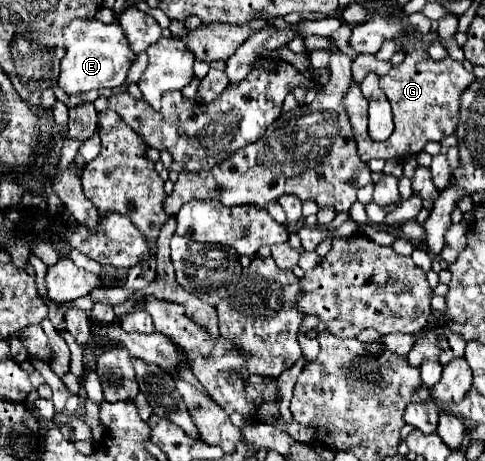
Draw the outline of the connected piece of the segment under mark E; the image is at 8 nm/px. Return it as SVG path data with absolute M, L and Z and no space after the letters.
M73 20L63 30L67 54L61 60L61 76L59 86L67 94L79 94L89 90L103 90L103 88L119 88L135 64L137 56L131 50L119 22L103 24L99 20Z

